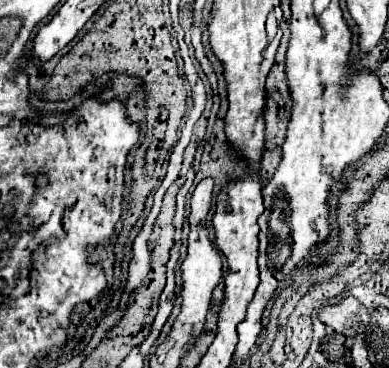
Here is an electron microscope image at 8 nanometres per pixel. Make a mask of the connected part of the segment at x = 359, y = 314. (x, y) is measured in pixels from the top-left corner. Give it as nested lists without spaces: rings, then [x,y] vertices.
[[[344,297],[338,305],[324,307],[318,313],[318,319],[328,325],[332,331],[342,335],[360,335],[370,325],[370,313],[368,309],[358,303],[354,297]]]

